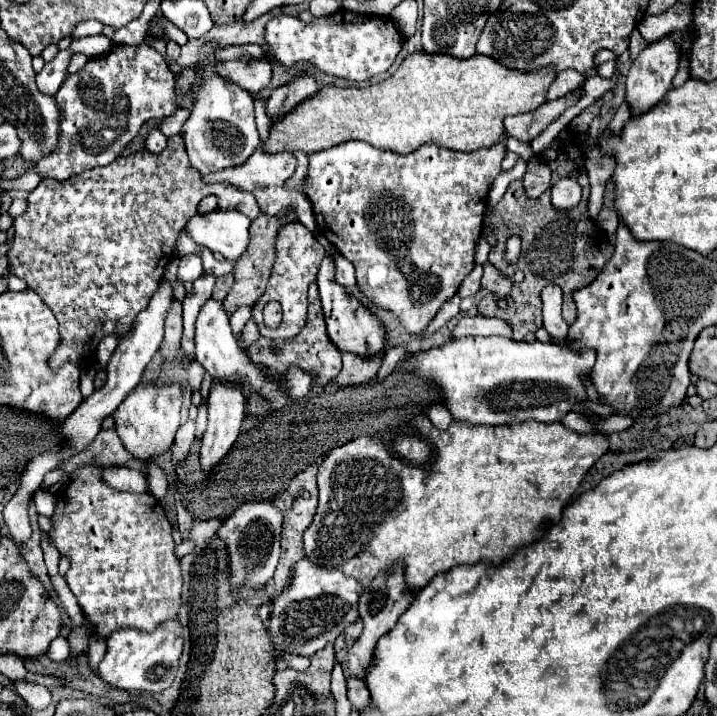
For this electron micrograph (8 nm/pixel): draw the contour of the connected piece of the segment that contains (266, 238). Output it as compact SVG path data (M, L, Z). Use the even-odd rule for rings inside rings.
M287 209L287 215L285 217L271 217L271 215L265 215L265 213L259 213L257 219L253 219L251 223L251 243L245 251L245 255L235 263L235 283L229 291L229 295L225 297L223 305L225 305L225 311L227 315L233 315L233 311L239 307L239 305L249 305L253 301L257 301L263 291L265 291L265 285L267 285L267 279L271 275L271 265L273 265L273 259L275 259L275 237L277 237L277 231L285 225L285 223L293 223L297 221L297 213L295 209Z

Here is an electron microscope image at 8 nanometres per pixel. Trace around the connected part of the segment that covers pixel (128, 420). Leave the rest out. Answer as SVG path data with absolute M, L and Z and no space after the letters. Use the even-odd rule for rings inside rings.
M155 381L155 383L139 383L125 401L113 413L115 429L123 441L123 445L137 457L139 461L151 461L153 457L165 453L175 439L179 429L179 411L183 403L183 387L177 381Z

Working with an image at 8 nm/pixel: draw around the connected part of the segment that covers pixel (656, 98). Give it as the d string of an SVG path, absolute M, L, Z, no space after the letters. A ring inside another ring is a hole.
M665 37L661 41L651 43L649 47L645 47L639 57L633 61L627 79L625 79L625 103L631 111L633 117L643 115L643 111L653 109L657 103L661 103L661 99L665 97L665 93L671 89L671 81L677 73L677 65L679 65L679 47L675 45L675 41L671 37Z

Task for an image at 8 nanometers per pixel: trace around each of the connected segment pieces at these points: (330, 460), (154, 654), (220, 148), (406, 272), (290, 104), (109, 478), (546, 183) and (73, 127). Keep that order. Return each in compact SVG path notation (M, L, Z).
M417 415L411 423L407 423L403 427L405 431L417 431L423 437L427 437L435 449L435 459L429 463L429 467L419 467L419 465L409 465L393 455L389 455L389 447L385 445L385 437L359 437L353 439L341 447L335 447L333 451L329 451L329 455L323 459L319 473L317 473L317 483L319 483L319 507L317 507L317 515L313 519L313 523L309 525L309 529L303 535L303 547L309 559L317 561L323 567L329 569L339 569L349 577L355 577L363 587L367 587L373 577L381 571L391 567L393 563L397 563L399 559L405 561L405 577L409 583L409 589L419 591L423 589L437 573L441 571L449 571L455 565L461 563L477 563L477 561L491 561L491 563L503 563L505 559L509 559L513 553L517 553L523 545L529 545L533 541L537 541L541 535L545 535L545 531L557 523L557 519L561 517L561 511L565 507L565 503L569 501L569 497L575 493L575 489L579 487L579 483L583 481L585 473L593 467L593 463L609 451L609 437L605 433L593 431L593 433L575 433L571 429L567 429L561 421L557 423L537 423L535 419L529 419L529 423L513 423L513 427L473 427L467 423L457 423L453 421L451 427L447 431L439 431L437 427L433 427L433 423L425 417L425 415Z
M173 617L165 623L159 623L153 633L137 631L137 629L125 629L125 631L113 631L107 639L107 651L99 663L99 677L117 689L139 689L139 691L163 691L171 687L177 675L177 663L181 657L183 647L183 635L181 635L181 623L179 617Z
M215 41L203 45L203 51L199 55L201 67L197 69L197 75L201 79L201 85L197 85L193 89L195 105L181 131L185 145L187 145L189 161L201 175L217 173L227 167L237 167L237 165L245 163L253 155L253 151L261 145L259 131L255 127L253 99L239 85L225 81L213 73L215 65L217 65L217 61L213 61L213 53L215 53L213 45L215 45Z
M347 141L309 155L305 195L313 205L319 231L353 263L357 285L365 297L399 315L409 333L421 333L475 265L475 245L483 231L487 195L501 173L503 157L503 145L471 153L423 145L409 155L395 155L395 151L381 151L365 141Z
M301 75L293 83L275 89L265 103L269 119L277 121L279 117L287 115L297 105L301 105L305 99L313 97L317 91L319 91L319 85L315 83L315 79L311 75Z
M117 467L117 469L103 469L103 481L109 487L115 487L119 491L129 491L129 493L149 493L145 477L137 469L129 467Z
M537 157L527 163L527 173L523 177L525 193L531 199L537 199L545 189L551 187L551 169Z
M145 42L135 47L131 45L115 45L113 51L105 57L89 59L87 65L79 71L69 75L61 89L55 95L59 107L61 107L61 137L59 137L59 149L51 153L49 157L35 163L35 169L41 173L41 177L51 177L57 181L65 181L73 175L79 175L81 171L103 167L115 161L119 153L125 149L125 145L139 133L141 125L149 119L165 119L167 115L173 115L177 111L177 87L175 87L175 73L169 69L163 55L159 55L153 47Z

